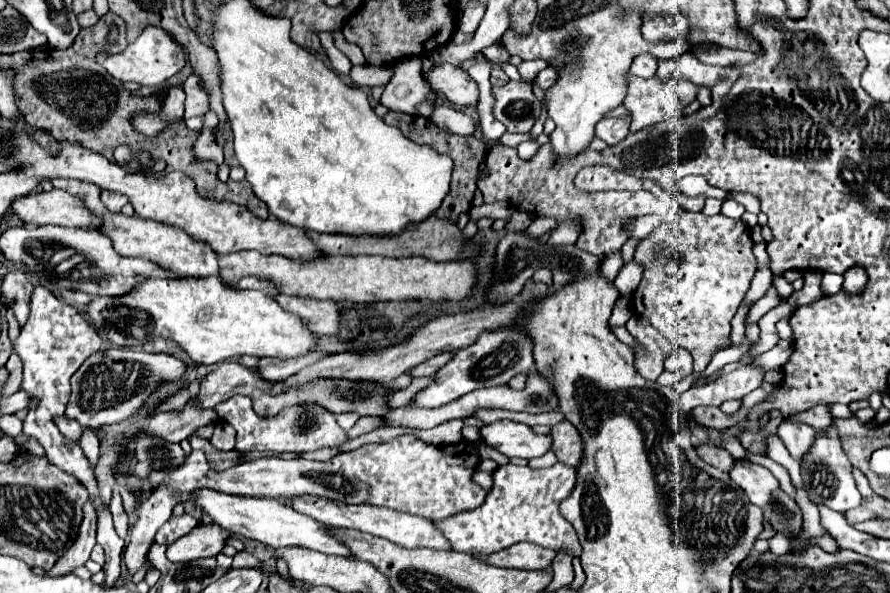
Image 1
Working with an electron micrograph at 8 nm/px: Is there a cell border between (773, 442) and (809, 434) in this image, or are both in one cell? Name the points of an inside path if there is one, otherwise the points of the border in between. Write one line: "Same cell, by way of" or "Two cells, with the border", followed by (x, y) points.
Two cells, with the border (776, 434), (777, 436), (779, 436), (779, 439), (783, 441), (783, 445), (787, 447), (787, 451), (789, 451), (791, 457), (801, 464)

